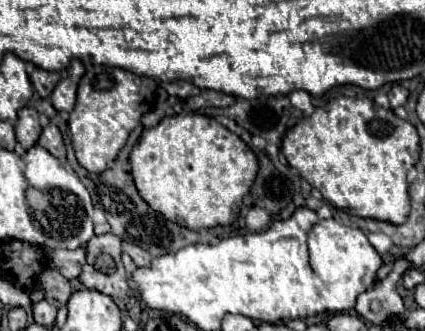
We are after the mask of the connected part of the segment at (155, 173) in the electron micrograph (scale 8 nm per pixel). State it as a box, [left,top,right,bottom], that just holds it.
[129,112,257,229]

